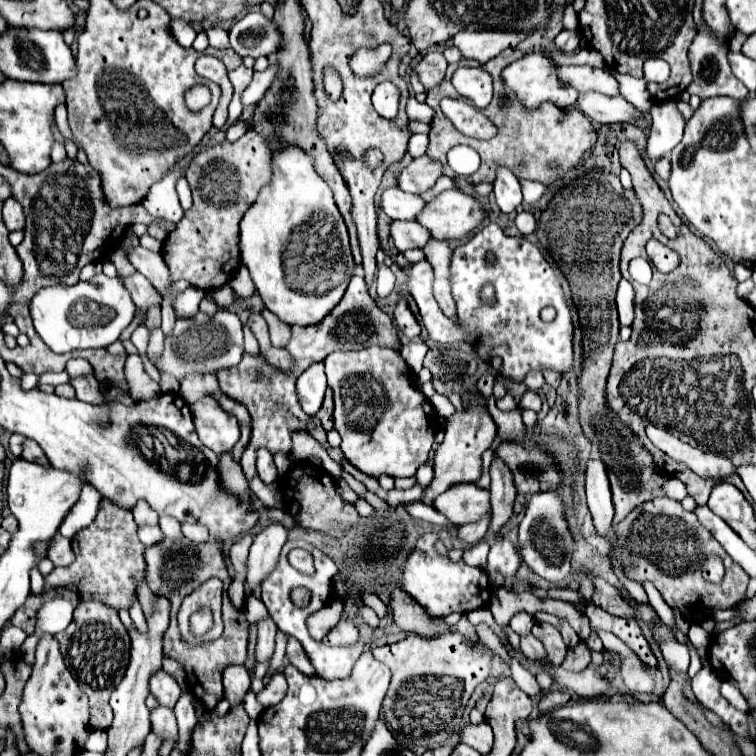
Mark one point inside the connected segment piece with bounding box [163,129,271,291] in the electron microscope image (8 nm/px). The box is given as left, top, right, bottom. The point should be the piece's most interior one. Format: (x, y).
(203, 249)

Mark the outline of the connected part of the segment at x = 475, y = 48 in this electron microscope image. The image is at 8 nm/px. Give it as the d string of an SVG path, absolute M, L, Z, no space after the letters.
M461 31L461 35L453 37L453 45L461 51L463 59L477 59L485 63L497 57L505 49L517 47L527 35L519 33L503 33L503 31Z

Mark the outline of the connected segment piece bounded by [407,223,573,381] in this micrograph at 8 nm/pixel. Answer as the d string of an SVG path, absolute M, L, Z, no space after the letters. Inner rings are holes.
M489 223L485 225L477 235L473 235L465 245L459 245L455 249L453 255L453 299L457 301L457 319L459 323L455 323L453 319L449 319L447 315L439 313L439 305L435 301L435 297L431 297L431 283L433 283L433 269L431 265L423 259L419 263L411 263L409 271L407 271L407 287L411 297L415 299L421 319L423 319L423 327L427 329L427 337L429 341L433 341L435 345L441 345L441 341L465 341L469 339L471 343L477 345L477 353L481 355L483 361L491 361L491 357L499 355L503 359L503 367L499 371L499 375L505 375L513 381L521 381L523 375L531 369L555 369L559 373L567 371L571 367L571 357L573 357L573 347L571 347L571 339L573 339L573 323L571 323L571 311L563 299L563 291L559 285L559 279L553 271L553 267L545 261L545 257L541 255L539 247L533 245L531 241L527 241L525 237L509 237L503 233L503 229L497 223ZM487 255L493 255L493 261L487 261ZM485 285L493 285L495 293L497 293L497 303L493 307L483 305L479 301L479 291ZM543 307L553 307L557 311L557 317L551 323L545 323L539 313Z

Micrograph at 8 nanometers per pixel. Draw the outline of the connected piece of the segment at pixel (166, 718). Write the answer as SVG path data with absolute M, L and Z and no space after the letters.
M155 707L151 711L151 725L157 733L161 733L163 739L177 737L177 723L175 723L175 713L169 707Z

